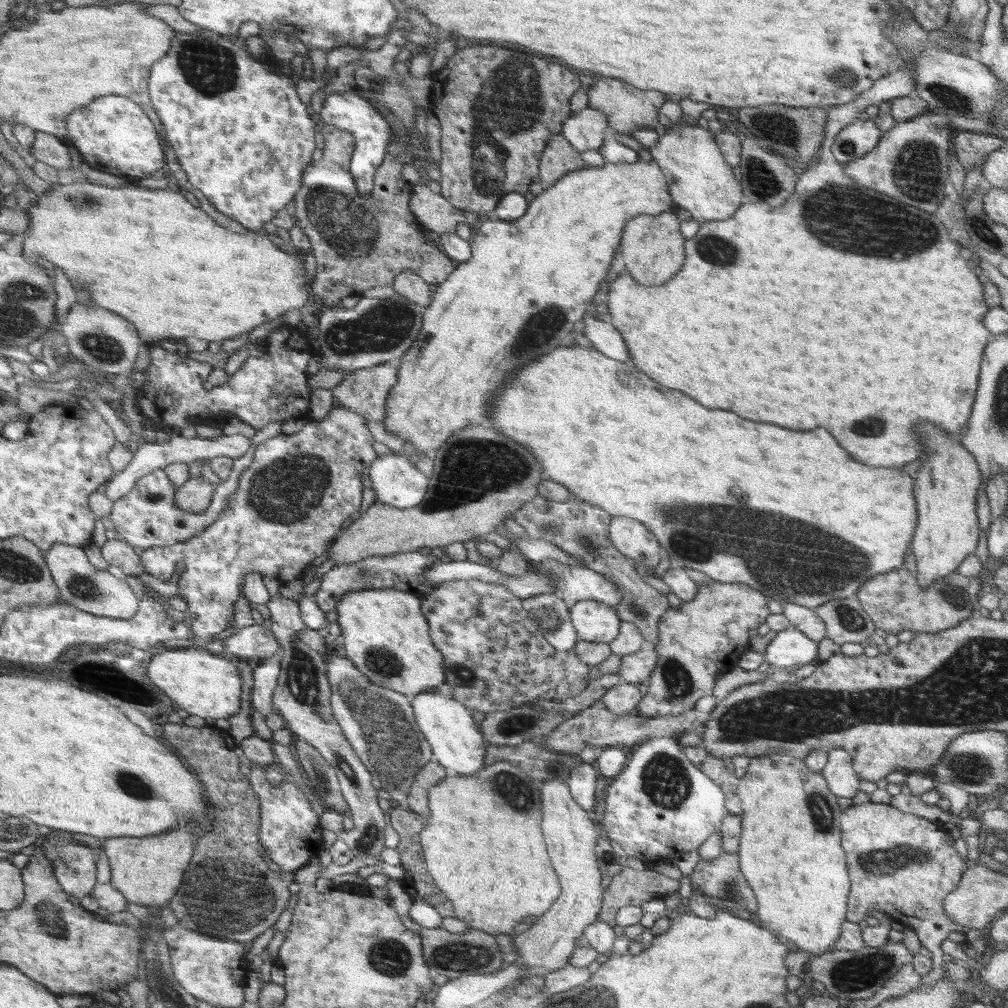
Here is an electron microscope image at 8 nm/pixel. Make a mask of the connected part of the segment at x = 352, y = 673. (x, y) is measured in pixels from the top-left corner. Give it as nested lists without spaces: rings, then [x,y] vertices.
[[[336,652],[326,654],[326,677],[331,685],[330,705],[332,713],[338,721],[344,736],[356,751],[358,758],[364,763],[371,776],[376,776],[380,780],[381,794],[387,795],[394,806],[406,807],[406,796],[411,792],[412,784],[416,776],[431,761],[434,753],[431,752],[431,745],[420,731],[416,724],[414,705],[411,697],[404,693],[392,691],[391,689],[381,688],[379,685],[371,684],[368,676],[360,672],[355,664],[338,655]]]

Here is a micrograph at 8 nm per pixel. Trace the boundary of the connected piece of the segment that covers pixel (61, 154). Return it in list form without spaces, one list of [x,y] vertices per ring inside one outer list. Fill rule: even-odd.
[[[38,131],[36,138],[36,144],[29,152],[38,161],[51,164],[58,169],[70,169],[74,166],[72,150],[59,136],[49,132]]]

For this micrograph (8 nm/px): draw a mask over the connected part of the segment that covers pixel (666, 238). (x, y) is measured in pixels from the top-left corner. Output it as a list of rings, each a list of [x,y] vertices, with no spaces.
[[[671,211],[662,214],[641,214],[628,221],[624,228],[621,258],[626,272],[640,284],[658,286],[680,271],[686,260],[686,238],[680,232],[680,220]]]

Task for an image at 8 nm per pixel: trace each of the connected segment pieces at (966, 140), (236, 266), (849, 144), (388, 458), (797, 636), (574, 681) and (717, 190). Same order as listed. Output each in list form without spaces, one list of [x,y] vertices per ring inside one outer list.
[[[958,130],[956,139],[958,143],[960,142],[954,147],[956,157],[960,160],[960,164],[964,164],[966,168],[982,167],[986,162],[986,156],[1004,144],[1004,140],[1000,136],[964,130]]]
[[[85,179],[82,182],[74,182],[67,185],[55,185],[52,190],[48,190],[44,197],[40,197],[38,204],[28,207],[28,213],[32,217],[31,227],[26,235],[23,236],[24,254],[27,257],[37,256],[56,262],[56,265],[62,268],[64,272],[68,272],[70,281],[75,290],[90,289],[92,291],[92,299],[96,301],[100,307],[110,309],[124,316],[133,322],[140,331],[140,336],[144,339],[147,346],[155,343],[166,343],[175,341],[184,341],[188,336],[196,336],[210,340],[210,342],[222,342],[234,336],[242,336],[246,332],[252,331],[256,326],[276,320],[278,316],[282,316],[284,312],[292,310],[292,308],[300,309],[308,304],[308,276],[304,272],[304,262],[298,255],[286,254],[284,250],[280,250],[278,245],[268,237],[265,232],[248,232],[248,234],[238,234],[238,232],[230,232],[228,228],[220,226],[212,216],[208,216],[208,212],[204,212],[202,208],[196,208],[192,202],[188,202],[188,198],[182,194],[183,190],[152,190],[152,188],[142,188],[136,186],[134,181],[130,181],[130,185],[126,187],[110,187],[100,184],[94,184],[90,180]]]
[[[856,119],[838,132],[830,150],[843,165],[862,159],[867,152],[874,151],[876,144],[879,144],[878,140],[882,140],[880,128],[873,119]]]
[[[403,452],[379,456],[369,476],[380,503],[408,508],[426,497],[429,479],[410,464]]]
[[[790,626],[777,632],[763,653],[767,665],[774,668],[788,668],[794,664],[811,663],[818,654],[818,643],[798,628]]]
[[[573,649],[570,650],[570,654],[566,658],[566,676],[556,687],[552,699],[562,702],[564,698],[572,698],[572,696],[580,694],[588,686],[587,675],[591,668],[593,668],[592,665],[580,662],[576,652]]]
[[[698,125],[681,127],[669,127],[666,133],[659,136],[655,146],[649,148],[654,162],[663,171],[665,180],[670,188],[671,199],[675,207],[684,208],[692,215],[692,218],[699,222],[719,221],[730,219],[744,204],[744,194],[742,185],[736,182],[734,172],[723,156],[722,150],[716,142],[714,134]]]

